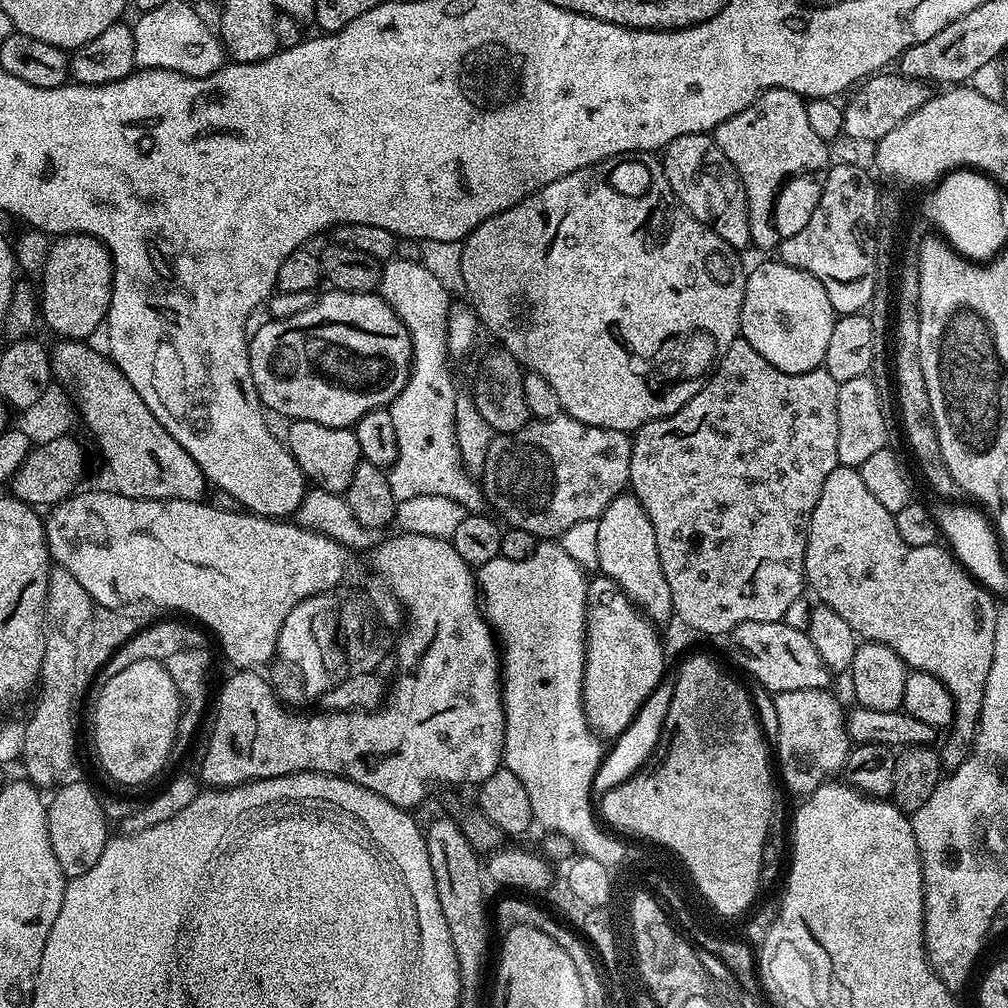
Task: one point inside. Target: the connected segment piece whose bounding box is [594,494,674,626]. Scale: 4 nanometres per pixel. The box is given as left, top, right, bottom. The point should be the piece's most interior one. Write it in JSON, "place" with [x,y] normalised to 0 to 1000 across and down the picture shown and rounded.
{"place":[621,545]}

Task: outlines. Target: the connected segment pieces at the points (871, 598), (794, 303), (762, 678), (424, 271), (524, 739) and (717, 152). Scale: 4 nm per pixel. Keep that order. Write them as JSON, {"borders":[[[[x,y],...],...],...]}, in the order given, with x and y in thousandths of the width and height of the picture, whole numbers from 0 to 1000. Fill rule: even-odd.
{"borders":[[[[830,462],[823,474],[819,474],[812,502],[808,502],[800,534],[798,574],[801,582],[810,586],[809,594],[828,605],[848,625],[854,636],[883,641],[883,645],[887,645],[887,649],[891,649],[902,664],[923,669],[938,681],[944,690],[948,710],[938,726],[940,735],[931,742],[933,761],[938,767],[950,764],[968,737],[978,673],[982,669],[982,657],[986,657],[986,621],[990,599],[985,589],[951,559],[939,543],[932,539],[903,542],[895,538],[886,508],[879,506],[879,502],[863,490],[850,465],[836,462]]],[[[773,256],[762,258],[754,262],[750,267],[741,271],[742,279],[736,296],[736,312],[734,313],[734,333],[764,363],[776,367],[780,371],[796,371],[816,362],[819,355],[819,343],[823,340],[823,327],[827,327],[831,312],[825,307],[823,296],[819,296],[819,288],[812,276],[808,276],[802,270],[792,268],[788,264],[779,262]]],[[[736,617],[724,628],[726,635],[726,647],[730,650],[730,655],[755,679],[758,683],[763,683],[766,688],[779,687],[780,685],[792,685],[793,683],[816,683],[822,682],[821,678],[827,675],[826,668],[821,666],[819,657],[812,653],[812,645],[808,645],[808,637],[803,633],[801,627],[788,625],[788,621],[780,621],[777,617]]],[[[390,256],[378,265],[375,292],[389,305],[391,312],[403,323],[409,344],[409,366],[403,383],[385,402],[395,431],[395,454],[384,465],[387,486],[394,498],[429,491],[449,495],[461,509],[481,507],[479,483],[468,477],[469,472],[456,454],[452,440],[452,394],[454,386],[448,379],[448,365],[444,352],[444,314],[449,299],[442,285],[416,257]]],[[[544,534],[533,539],[530,550],[517,556],[495,551],[475,561],[472,577],[480,613],[487,619],[498,648],[499,761],[507,764],[518,780],[522,780],[528,813],[533,818],[544,821],[540,823],[545,826],[560,829],[576,846],[588,849],[594,841],[603,839],[600,826],[591,822],[587,786],[587,777],[601,742],[595,739],[596,731],[587,725],[579,707],[581,585],[584,572],[579,571],[574,558],[556,538]]],[[[689,131],[669,137],[669,141],[658,148],[657,162],[667,191],[692,221],[708,228],[708,232],[712,232],[716,240],[724,240],[728,247],[738,248],[738,245],[746,242],[742,201],[734,174],[703,132]]]]}

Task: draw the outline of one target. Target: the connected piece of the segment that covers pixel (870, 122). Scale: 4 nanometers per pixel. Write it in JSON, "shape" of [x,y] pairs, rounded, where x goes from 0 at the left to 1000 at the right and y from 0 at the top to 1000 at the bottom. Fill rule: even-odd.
{"shape":[[[878,69],[870,74],[862,75],[844,92],[845,100],[836,104],[836,134],[845,139],[874,139],[891,121],[898,119],[907,109],[914,107],[922,97],[923,87],[916,79],[902,79],[900,75]]]}

